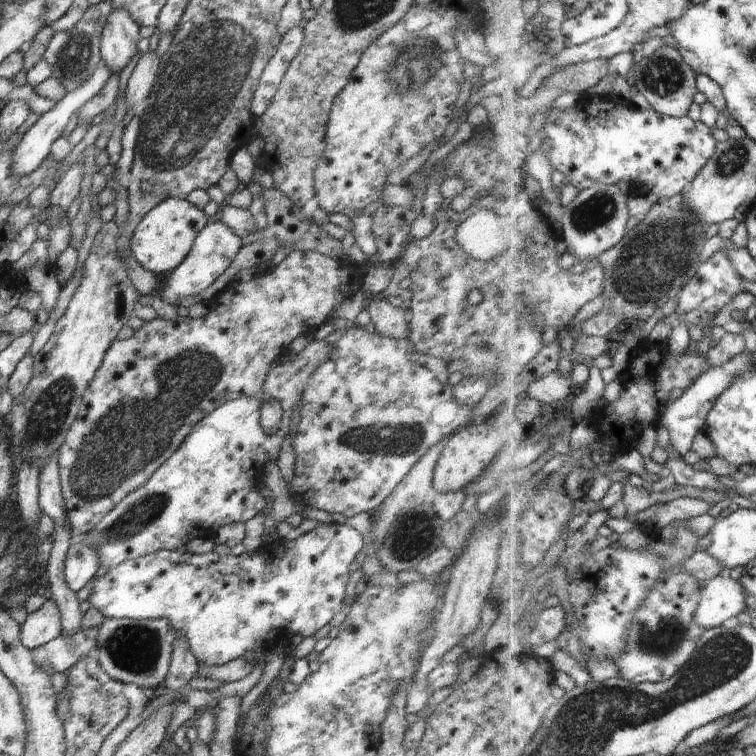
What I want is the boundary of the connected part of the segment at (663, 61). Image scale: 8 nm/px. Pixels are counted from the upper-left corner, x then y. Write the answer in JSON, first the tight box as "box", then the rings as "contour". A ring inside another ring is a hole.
{"box":[631,45,699,117],"contour":[[[664,45],[656,54],[644,56],[635,66],[635,75],[631,79],[634,90],[640,91],[651,105],[663,115],[688,117],[690,108],[698,94],[699,74],[686,62],[682,53],[674,46]]]}

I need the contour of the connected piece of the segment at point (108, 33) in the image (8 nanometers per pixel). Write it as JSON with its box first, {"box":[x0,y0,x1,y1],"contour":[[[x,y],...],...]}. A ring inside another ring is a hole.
{"box":[101,9,140,72],"contour":[[[116,9],[107,18],[106,26],[101,34],[101,57],[109,71],[122,72],[138,54],[140,41],[140,25],[131,17],[126,9]]]}

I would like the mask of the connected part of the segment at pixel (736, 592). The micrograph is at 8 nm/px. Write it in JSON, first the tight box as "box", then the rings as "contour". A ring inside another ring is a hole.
{"box":[696,574,749,629],"contour":[[[726,574],[704,582],[705,595],[696,620],[707,629],[722,626],[726,620],[738,617],[748,608],[749,592],[742,579]]]}

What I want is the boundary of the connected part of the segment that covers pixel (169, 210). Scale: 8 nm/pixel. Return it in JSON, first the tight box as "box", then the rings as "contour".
{"box":[130,199,208,277],"contour":[[[164,199],[136,225],[131,234],[130,251],[146,270],[165,277],[188,256],[196,235],[208,224],[207,222],[208,217],[204,211],[186,199]]]}

